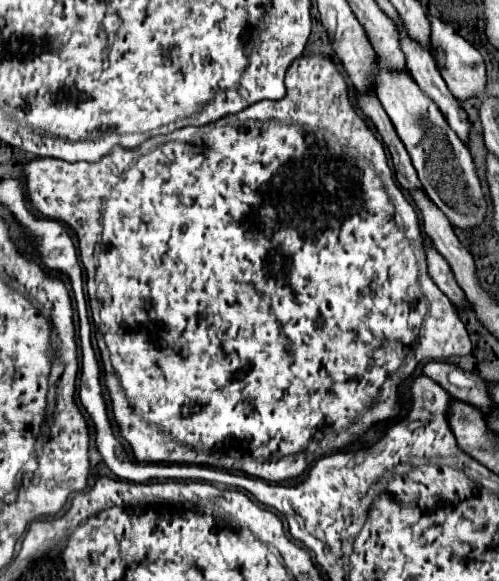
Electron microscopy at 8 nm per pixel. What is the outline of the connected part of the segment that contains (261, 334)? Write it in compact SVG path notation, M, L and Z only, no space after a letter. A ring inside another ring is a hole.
M299 56L297 60L293 60L293 64L289 66L289 72L285 74L285 86L287 86L287 96L279 102L257 102L257 104L253 104L253 108L245 108L245 112L237 112L237 116L225 116L225 120L217 120L217 122L201 126L201 128L187 126L187 128L175 130L167 136L155 136L155 138L145 140L139 148L117 146L111 150L115 154L111 154L99 162L75 162L75 164L71 164L71 162L63 162L59 158L35 158L35 160L27 162L23 168L25 182L27 182L27 200L31 202L31 206L37 212L41 212L45 218L65 222L79 236L79 256L81 256L81 262L87 270L87 288L95 288L95 296L97 296L97 302L101 306L99 332L107 344L109 362L113 364L111 374L107 374L107 378L105 378L105 386L107 386L109 396L111 396L113 416L115 416L115 422L121 430L121 436L129 442L129 446L131 446L131 450L139 462L201 464L201 466L221 468L221 470L229 470L229 472L243 472L243 474L261 478L265 482L285 482L285 480L299 478L301 474L305 474L309 470L309 466L315 460L319 460L321 456L327 456L335 450L341 450L343 446L357 440L361 436L361 432L365 432L365 428L373 426L373 422L371 424L359 424L359 418L363 418L367 422L367 418L371 416L371 414L365 414L369 406L373 406L375 402L381 402L381 400L389 400L389 396L393 396L393 400L397 400L399 386L415 370L415 368L409 368L409 364L401 364L401 360L407 358L409 350L421 352L421 360L445 360L452 356L467 356L473 348L469 334L465 330L465 324L461 322L457 310L453 308L449 298L437 288L437 284L431 280L431 276L427 272L424 237L418 215L395 183L393 172L387 166L383 144L373 136L373 132L369 130L365 120L357 114L357 110L353 110L353 102L349 98L349 86L345 82L343 74L333 64L333 60L323 58L323 56ZM211 128L215 128L219 134L219 136L215 136L215 144L211 140ZM161 152L177 152L177 156L161 156ZM149 282L155 282L155 288L151 288Z

